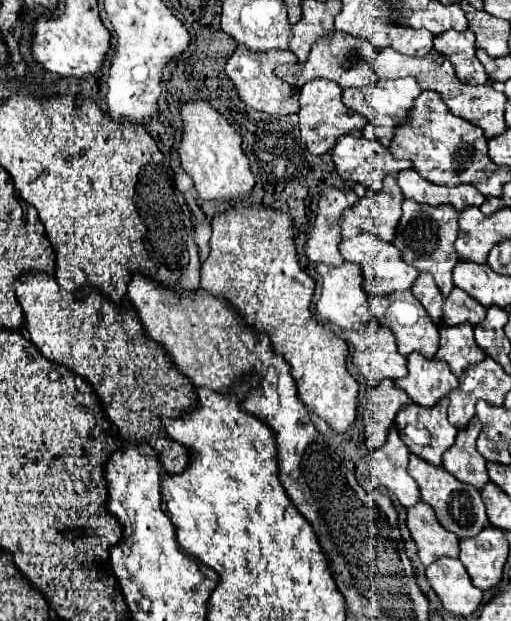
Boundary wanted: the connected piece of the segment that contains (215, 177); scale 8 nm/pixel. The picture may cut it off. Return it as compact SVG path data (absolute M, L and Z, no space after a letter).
M192 98L182 108L182 142L178 146L182 168L192 176L200 198L222 198L228 202L252 194L254 176L242 152L242 136L206 98Z

